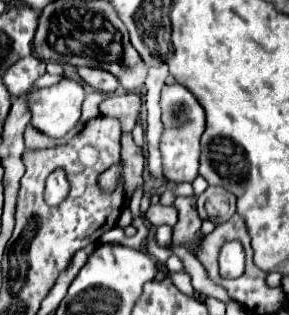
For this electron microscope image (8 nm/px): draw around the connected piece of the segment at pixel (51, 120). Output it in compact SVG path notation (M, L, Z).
M73 80L73 92L57 92L57 96L51 96L51 92L33 92L29 94L29 104L31 104L31 126L37 130L45 132L51 138L63 138L69 130L75 128L75 124L81 118L81 104L87 96L87 90L81 82Z

